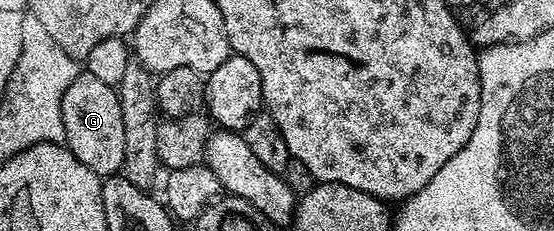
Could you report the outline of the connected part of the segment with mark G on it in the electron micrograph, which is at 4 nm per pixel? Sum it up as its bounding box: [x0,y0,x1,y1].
[62,70,125,178]

